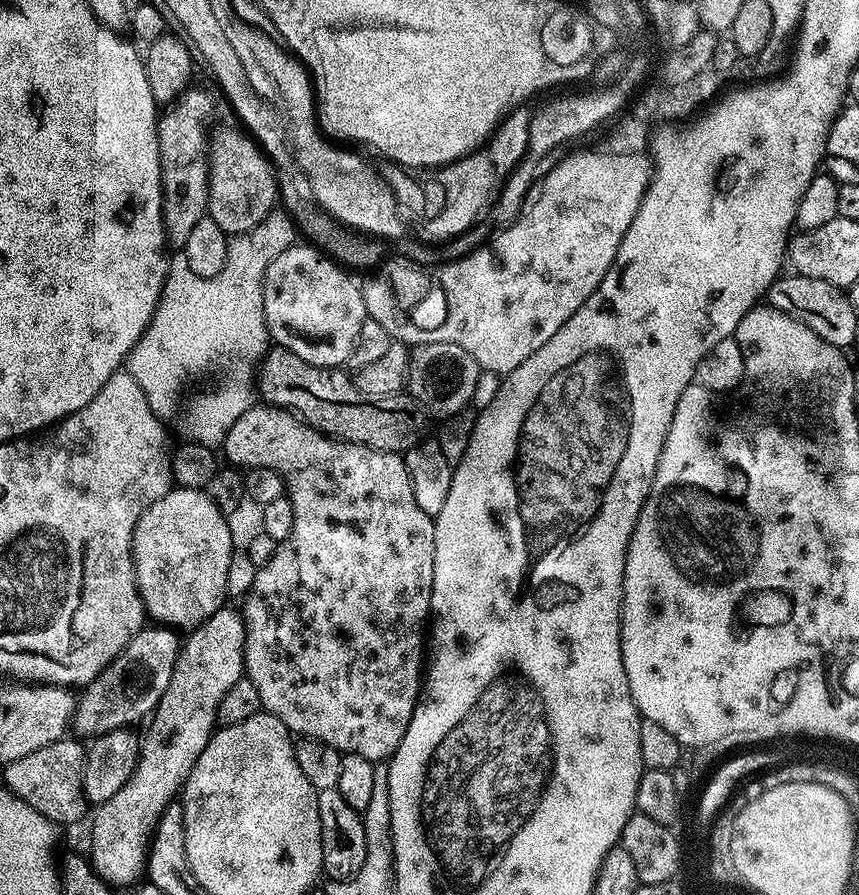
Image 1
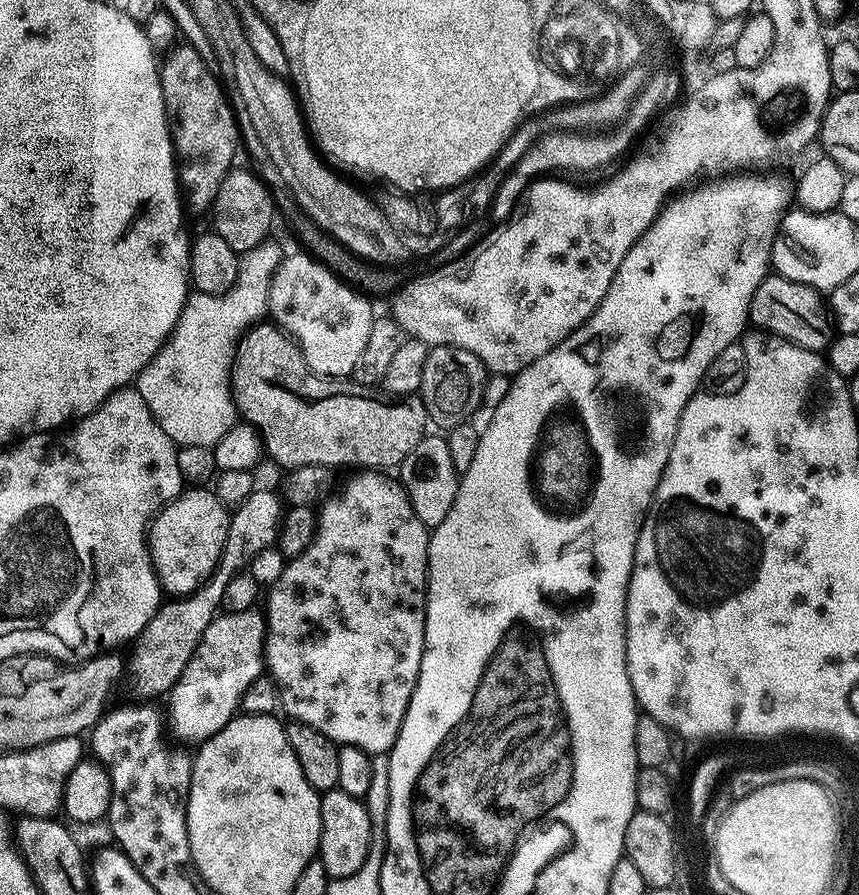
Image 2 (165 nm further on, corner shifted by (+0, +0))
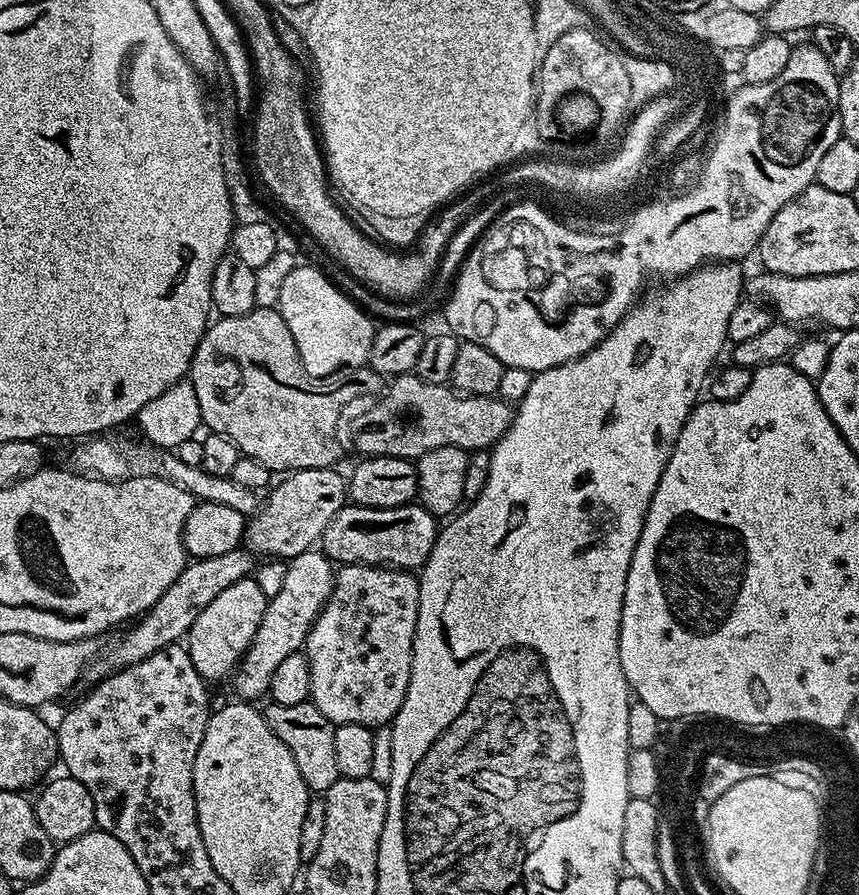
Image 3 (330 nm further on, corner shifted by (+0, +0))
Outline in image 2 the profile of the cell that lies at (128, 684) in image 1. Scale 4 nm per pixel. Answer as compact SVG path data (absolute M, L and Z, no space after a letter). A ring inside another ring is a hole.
M254 491L250 498L246 498L246 502L234 509L228 522L224 553L220 556L218 566L212 571L212 577L189 596L172 598L161 603L154 618L150 618L148 625L140 632L134 646L136 653L132 660L130 656L126 664L127 675L132 675L132 684L140 695L137 697L152 698L148 696L171 693L182 670L186 670L186 662L190 662L202 634L206 634L206 626L210 626L210 622L221 611L230 578L241 575L248 564L258 554L262 554L262 550L277 543L281 525L284 523L286 504L281 493L276 492Z

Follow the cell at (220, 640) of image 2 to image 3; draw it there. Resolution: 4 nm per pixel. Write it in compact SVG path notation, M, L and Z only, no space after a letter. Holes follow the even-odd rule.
M309 550L291 557L287 561L286 579L278 594L268 598L266 614L262 614L262 622L244 652L234 671L231 673L232 688L239 699L244 702L256 702L256 699L267 693L270 678L274 678L274 669L290 654L303 649L306 638L330 598L334 583L334 565L323 552Z

